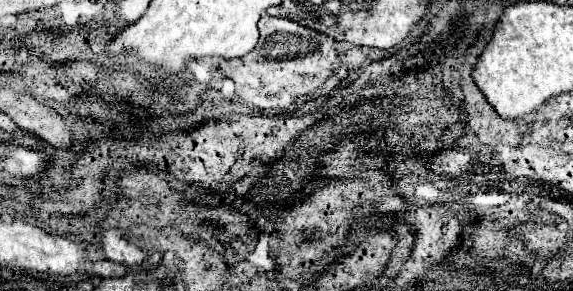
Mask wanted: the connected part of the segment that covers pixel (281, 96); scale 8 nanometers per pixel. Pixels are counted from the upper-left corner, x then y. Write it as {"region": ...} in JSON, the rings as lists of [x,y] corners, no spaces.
{"region":[[[262,16],[258,28],[260,40],[256,48],[242,58],[218,58],[218,68],[230,80],[234,80],[238,98],[242,102],[250,102],[250,106],[262,106],[262,112],[272,108],[288,108],[290,102],[298,98],[298,94],[310,94],[314,86],[322,86],[326,74],[330,74],[330,70],[338,66],[338,57],[338,70],[342,68],[344,74],[354,74],[356,68],[368,63],[369,47],[354,46],[347,42],[338,42],[334,38],[326,38],[314,30],[306,30],[296,22],[286,24],[282,18]]]}

